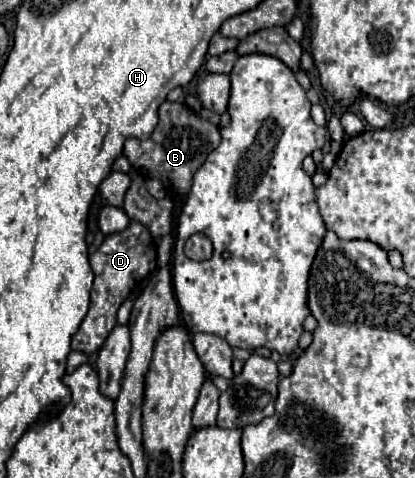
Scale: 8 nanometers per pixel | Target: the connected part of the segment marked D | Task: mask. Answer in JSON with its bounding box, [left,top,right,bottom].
[72,220,156,354]

